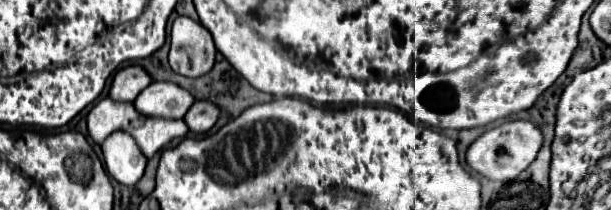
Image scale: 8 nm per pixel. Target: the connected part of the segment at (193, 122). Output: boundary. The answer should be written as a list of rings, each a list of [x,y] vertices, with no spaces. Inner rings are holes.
[[[195,100],[183,120],[193,132],[207,132],[215,126],[217,118],[219,118],[219,106],[215,106],[209,100]]]

